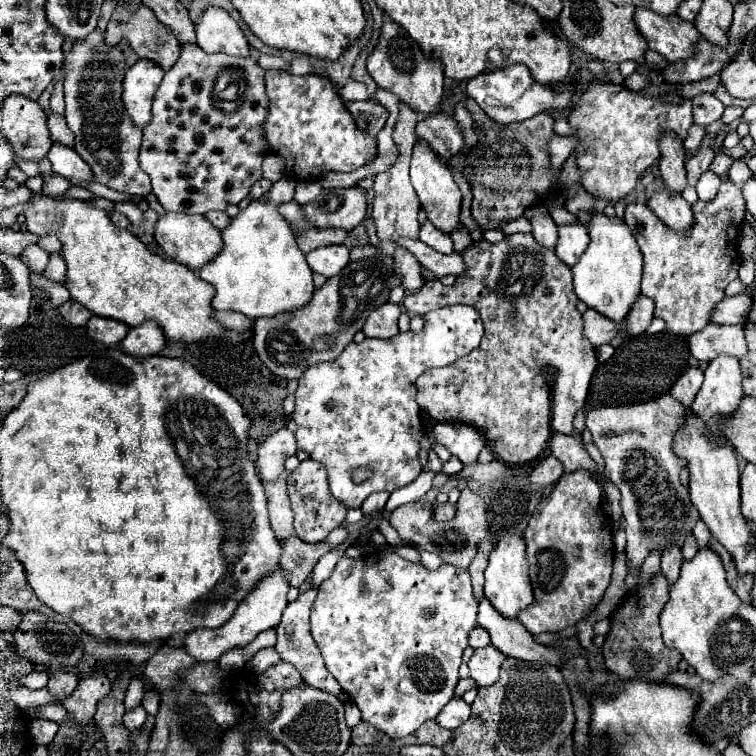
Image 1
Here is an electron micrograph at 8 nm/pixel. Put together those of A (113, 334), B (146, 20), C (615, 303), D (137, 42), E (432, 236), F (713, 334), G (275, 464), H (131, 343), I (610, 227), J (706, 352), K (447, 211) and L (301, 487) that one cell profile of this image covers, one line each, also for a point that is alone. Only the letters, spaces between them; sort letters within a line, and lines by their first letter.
A
B D
C I
E
F J
G
H
K
L

